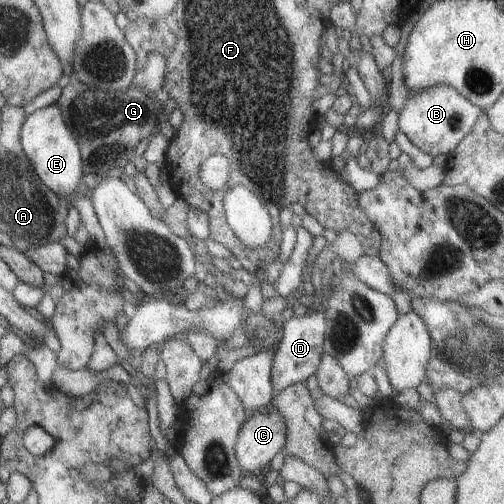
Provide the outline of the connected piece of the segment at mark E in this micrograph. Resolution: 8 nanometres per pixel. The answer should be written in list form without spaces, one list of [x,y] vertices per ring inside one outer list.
[[[57,104],[39,108],[35,112],[26,115],[21,128],[19,129],[19,144],[23,154],[28,158],[33,172],[39,178],[39,182],[59,198],[67,200],[73,195],[73,190],[82,181],[83,164],[81,151],[76,140],[64,124]]]

